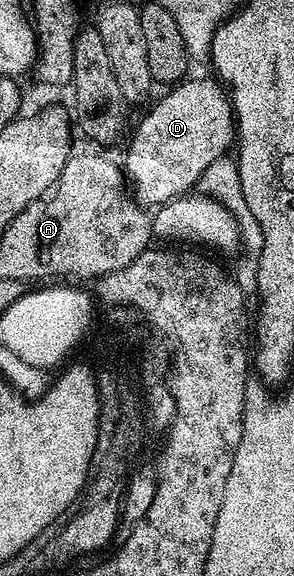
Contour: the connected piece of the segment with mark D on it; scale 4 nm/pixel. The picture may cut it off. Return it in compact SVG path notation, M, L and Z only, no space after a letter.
M198 78L195 82L183 80L165 91L166 95L147 112L126 150L124 173L132 183L133 197L147 208L166 205L174 198L181 198L197 187L199 180L213 162L227 153L236 142L236 119L230 104L227 87L210 78Z

